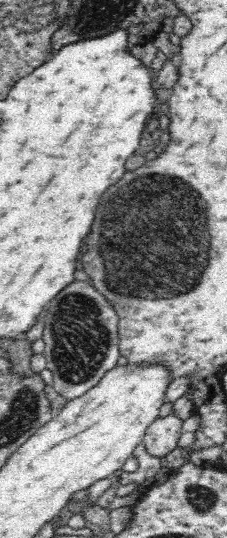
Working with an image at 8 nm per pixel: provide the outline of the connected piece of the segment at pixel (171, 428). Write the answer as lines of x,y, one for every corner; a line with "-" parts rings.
174,412
166,417
158,417
149,425
144,435
144,443
147,453
155,458
165,458
171,452
178,449
177,443
183,433
181,428
183,420

